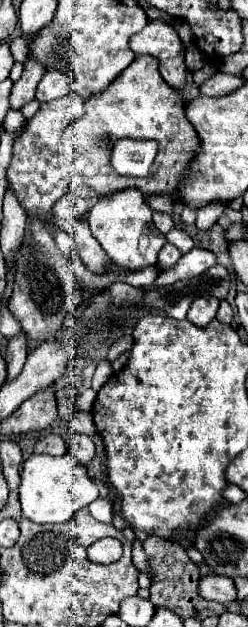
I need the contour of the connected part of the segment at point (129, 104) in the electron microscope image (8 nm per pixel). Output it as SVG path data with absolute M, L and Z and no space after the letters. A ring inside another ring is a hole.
M138 55L104 93L90 97L86 101L84 117L68 125L62 141L64 137L68 147L76 153L74 165L84 177L84 183L100 195L128 187L138 187L144 195L178 195L182 179L200 149L200 137L186 117L182 95L162 79L158 59L148 55ZM122 137L144 137L158 143L158 155L148 177L124 177L112 169L110 151Z

